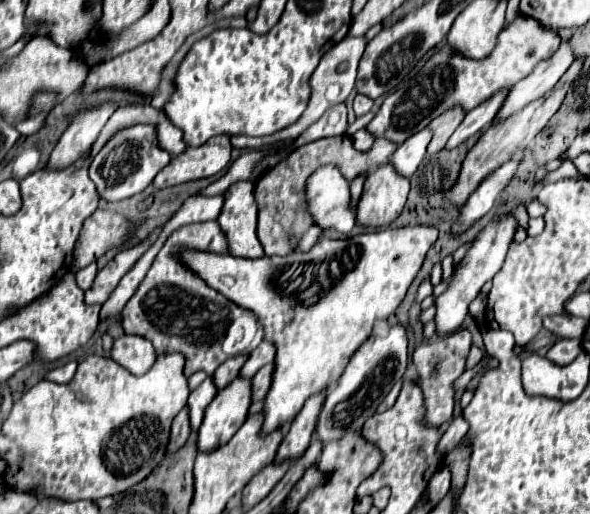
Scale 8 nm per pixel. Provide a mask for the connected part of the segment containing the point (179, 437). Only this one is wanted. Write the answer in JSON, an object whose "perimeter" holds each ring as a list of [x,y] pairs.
{"perimeter":[[[184,406],[174,422],[172,422],[172,432],[170,432],[170,446],[168,446],[168,454],[172,454],[174,450],[178,450],[190,436],[190,414],[188,414],[188,406]]]}

